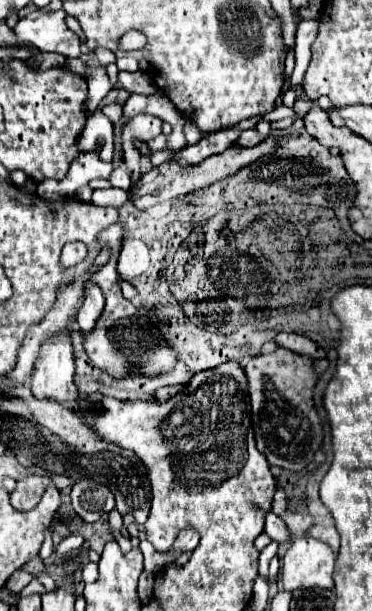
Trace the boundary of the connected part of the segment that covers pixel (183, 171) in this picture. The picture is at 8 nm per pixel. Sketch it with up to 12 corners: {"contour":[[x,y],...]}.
{"contour":[[274,135],[256,149],[228,147],[200,165],[162,163],[130,187],[144,211],[204,189],[276,151]]}

